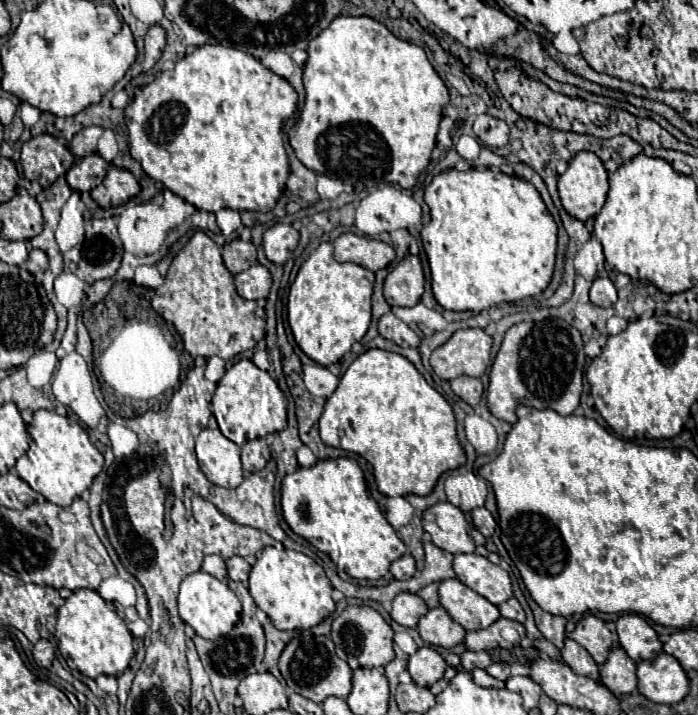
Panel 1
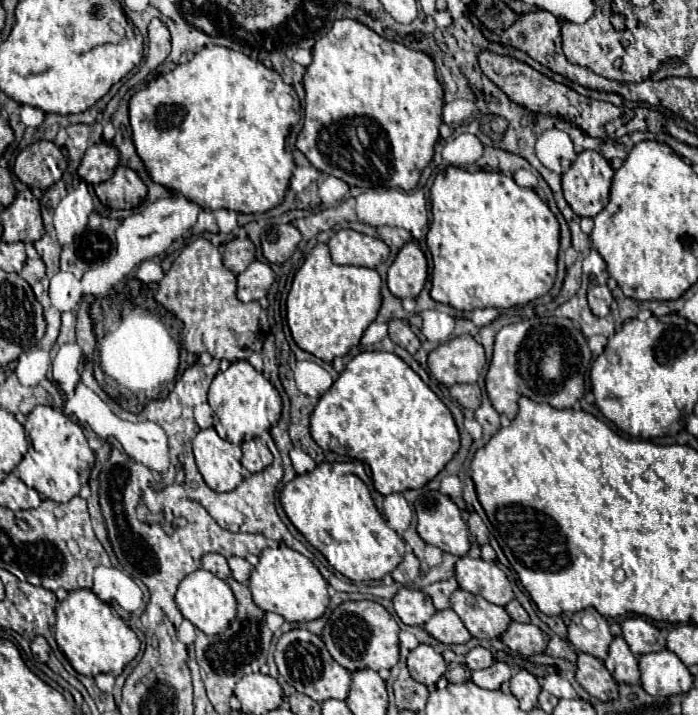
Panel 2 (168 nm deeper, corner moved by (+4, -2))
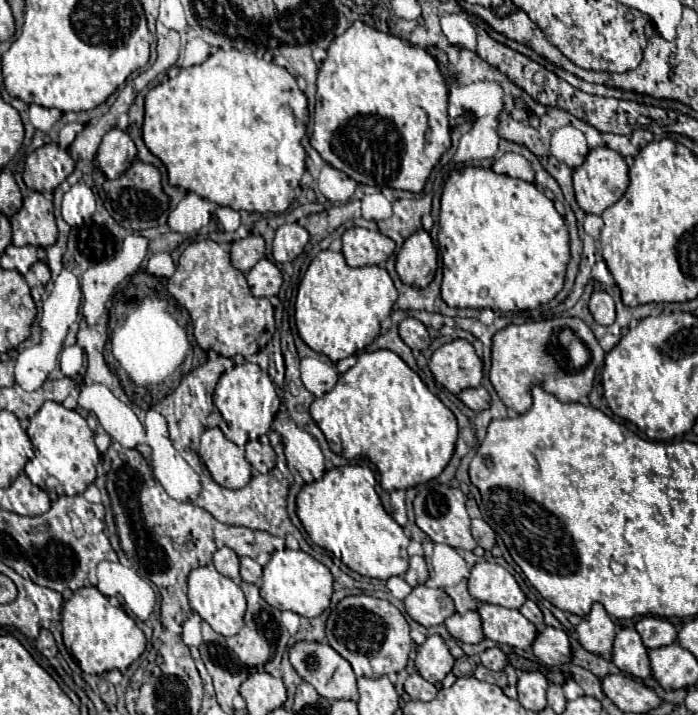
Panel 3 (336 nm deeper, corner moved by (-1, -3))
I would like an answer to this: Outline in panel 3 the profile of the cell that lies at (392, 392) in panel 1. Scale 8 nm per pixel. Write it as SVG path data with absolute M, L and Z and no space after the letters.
M391 350L357 354L357 364L339 376L335 388L313 400L311 418L335 454L369 458L381 474L385 492L437 478L455 452L459 432L453 412Z

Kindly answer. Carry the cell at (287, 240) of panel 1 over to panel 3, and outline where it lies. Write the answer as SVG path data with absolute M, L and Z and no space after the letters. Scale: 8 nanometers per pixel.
M283 224L275 232L273 258L277 262L293 262L305 248L309 232L299 224Z

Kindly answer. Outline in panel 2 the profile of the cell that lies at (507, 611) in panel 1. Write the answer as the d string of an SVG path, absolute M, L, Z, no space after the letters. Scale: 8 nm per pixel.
M512 599L512 601L506 605L506 611L508 611L510 617L512 617L514 621L518 621L518 623L528 623L528 621L530 621L528 613L524 611L524 607L522 607L516 599Z

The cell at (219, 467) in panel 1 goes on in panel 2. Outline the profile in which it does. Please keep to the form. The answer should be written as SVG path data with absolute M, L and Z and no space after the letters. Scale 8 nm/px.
M214 427L202 429L194 441L194 457L206 485L214 491L232 491L242 483L240 447L220 439Z

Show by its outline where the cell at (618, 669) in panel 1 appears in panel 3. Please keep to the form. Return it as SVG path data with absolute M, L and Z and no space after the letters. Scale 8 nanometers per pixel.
M623 628L615 636L615 648L613 648L613 664L633 678L645 680L651 676L647 648L641 642L641 636L633 628Z

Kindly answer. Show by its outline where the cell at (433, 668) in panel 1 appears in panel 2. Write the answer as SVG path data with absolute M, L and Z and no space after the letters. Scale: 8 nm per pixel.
M420 643L416 649L410 651L408 655L408 669L412 679L424 685L434 685L446 671L446 661L444 657L434 651L430 645Z

